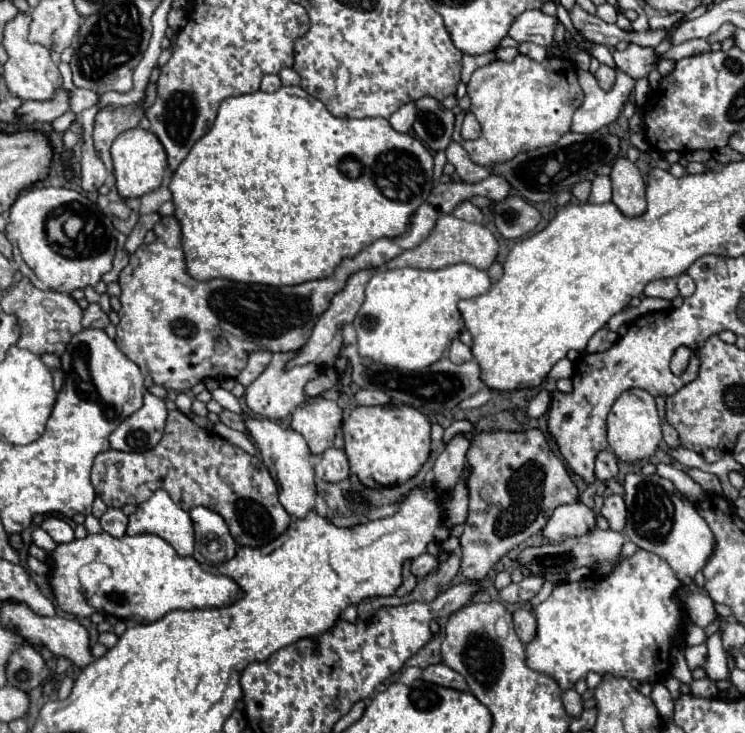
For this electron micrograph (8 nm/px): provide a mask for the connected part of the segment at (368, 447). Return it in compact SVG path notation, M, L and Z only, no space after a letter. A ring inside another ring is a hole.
M357 406L343 422L343 438L345 438L345 454L351 464L351 472L359 476L359 480L373 478L377 484L391 486L401 484L415 476L419 468L425 464L431 446L431 424L429 420L413 406Z

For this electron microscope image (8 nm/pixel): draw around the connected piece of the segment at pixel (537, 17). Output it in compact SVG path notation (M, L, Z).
M527 10L523 16L519 16L519 20L515 20L509 36L517 42L533 42L551 48L557 22L559 20L555 16L547 16L541 10Z

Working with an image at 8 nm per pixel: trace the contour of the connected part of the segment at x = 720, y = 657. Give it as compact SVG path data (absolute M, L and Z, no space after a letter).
M715 632L709 640L707 640L707 660L705 660L705 672L711 680L725 680L727 678L727 658L721 646L721 634Z

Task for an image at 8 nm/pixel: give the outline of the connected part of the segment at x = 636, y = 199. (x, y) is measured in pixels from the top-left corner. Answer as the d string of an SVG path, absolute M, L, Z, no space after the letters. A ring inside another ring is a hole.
M617 158L611 168L611 184L613 184L613 204L625 216L639 216L645 212L645 182L641 178L639 168L627 160Z

